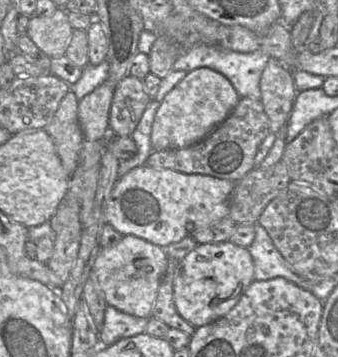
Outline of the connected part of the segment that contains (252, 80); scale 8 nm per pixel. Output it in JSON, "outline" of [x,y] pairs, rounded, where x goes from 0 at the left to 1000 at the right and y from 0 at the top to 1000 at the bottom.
{"outline":[[[592,118],[559,134],[538,134],[512,179],[512,196],[559,202],[589,188],[615,188],[663,210],[683,230],[710,275],[743,272],[772,283],[769,221],[796,162],[799,157],[775,146],[713,148]]]}

